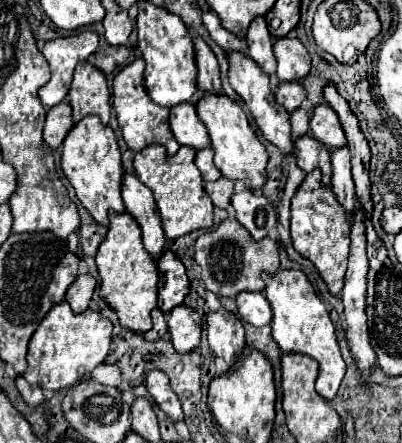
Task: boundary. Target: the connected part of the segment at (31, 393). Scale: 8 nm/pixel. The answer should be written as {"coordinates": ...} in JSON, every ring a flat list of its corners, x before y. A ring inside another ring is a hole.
{"coordinates":[[16,378,16,386,24,398,26,404,30,406,40,406,46,402,46,396,42,394,42,388,40,386,30,386,24,378]]}

